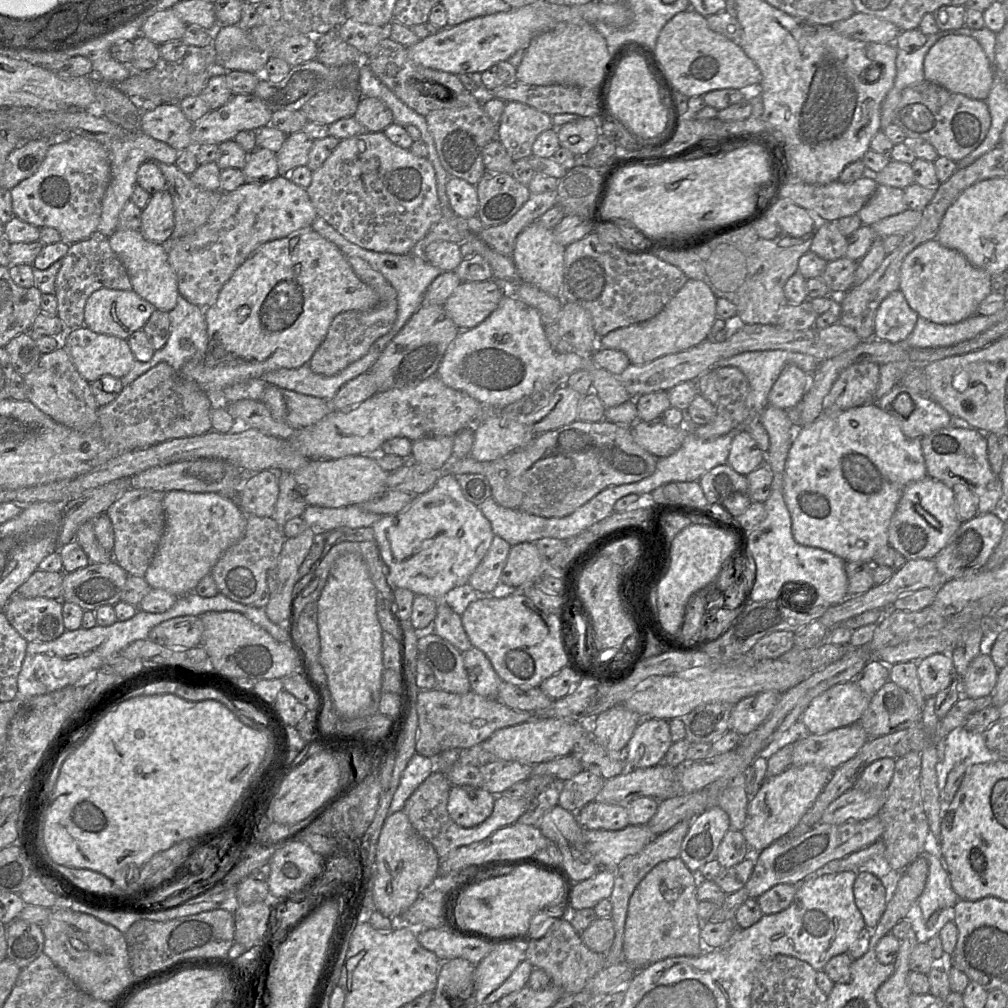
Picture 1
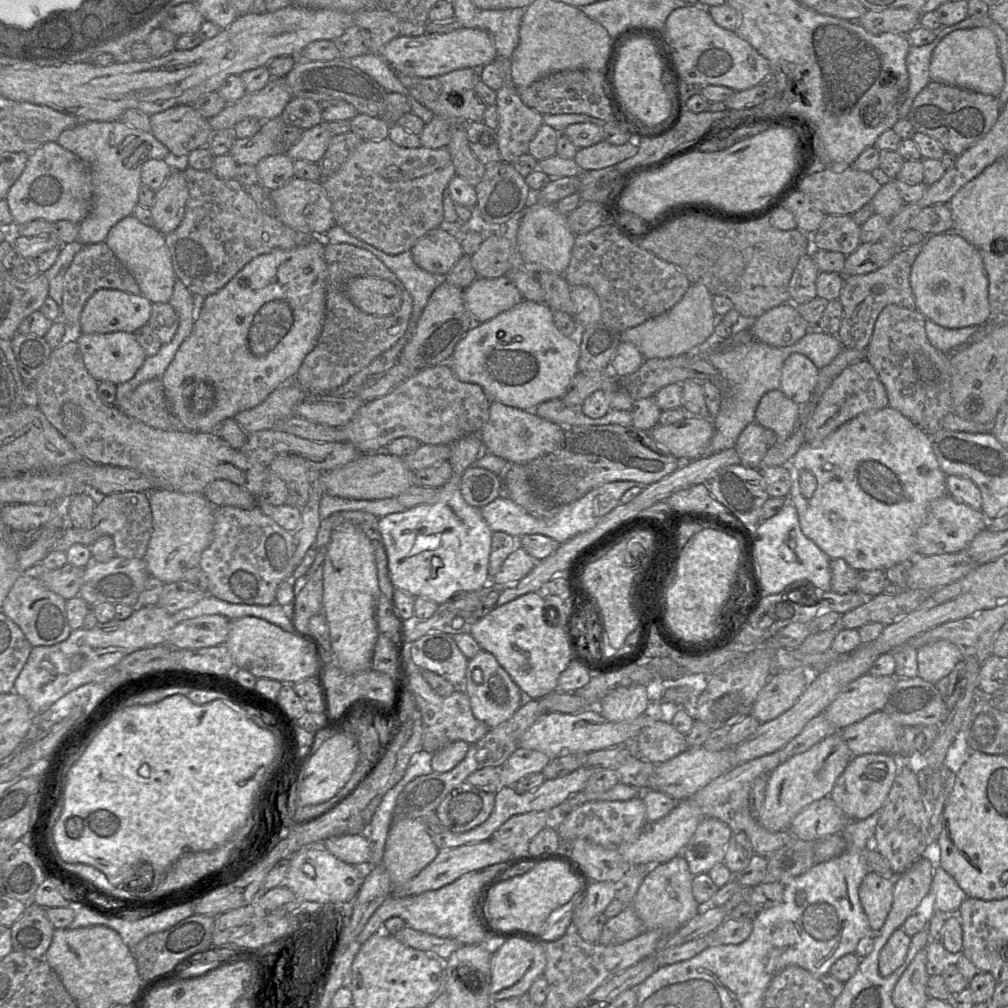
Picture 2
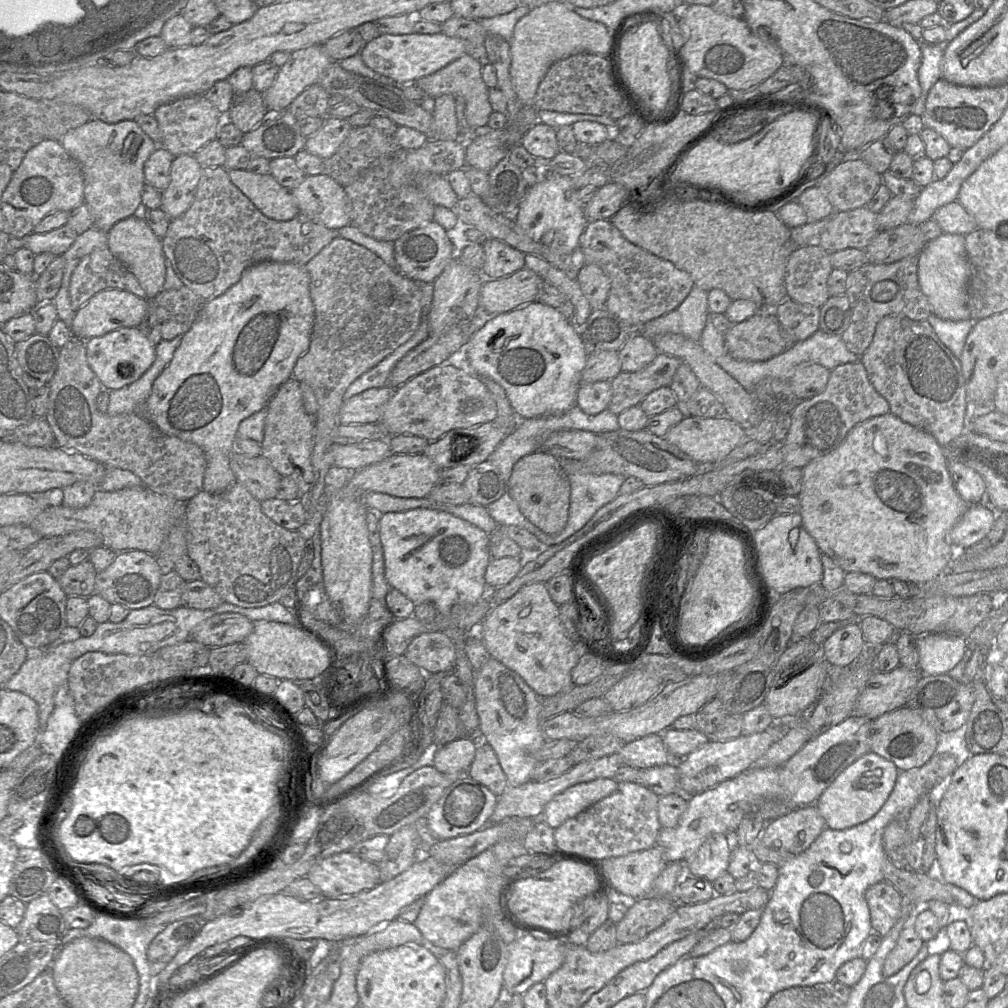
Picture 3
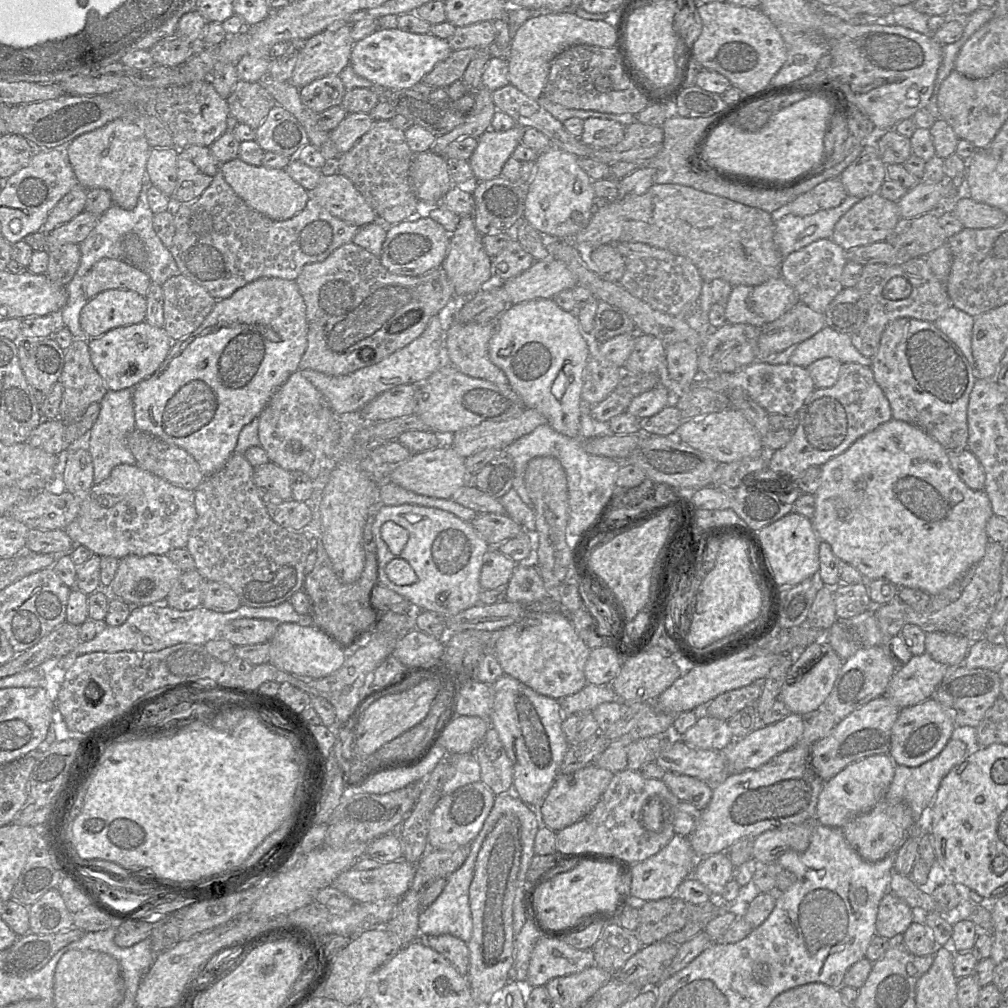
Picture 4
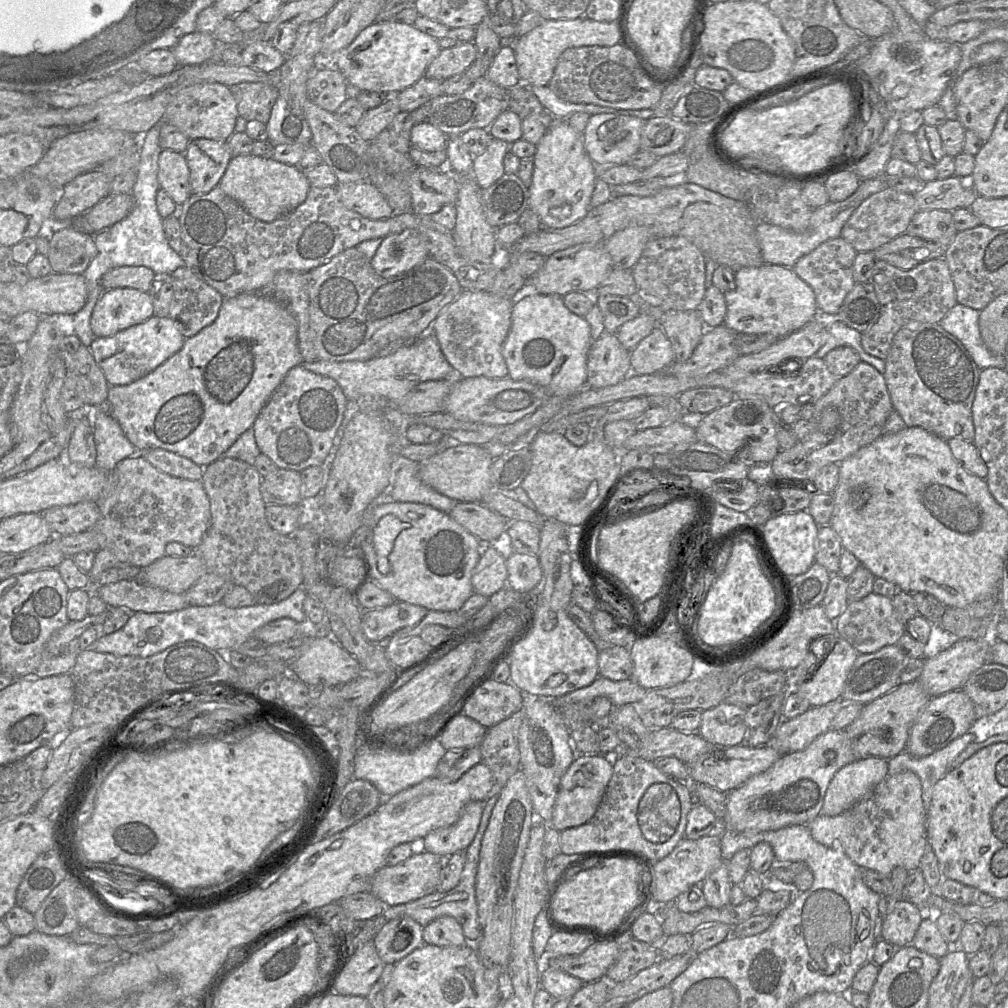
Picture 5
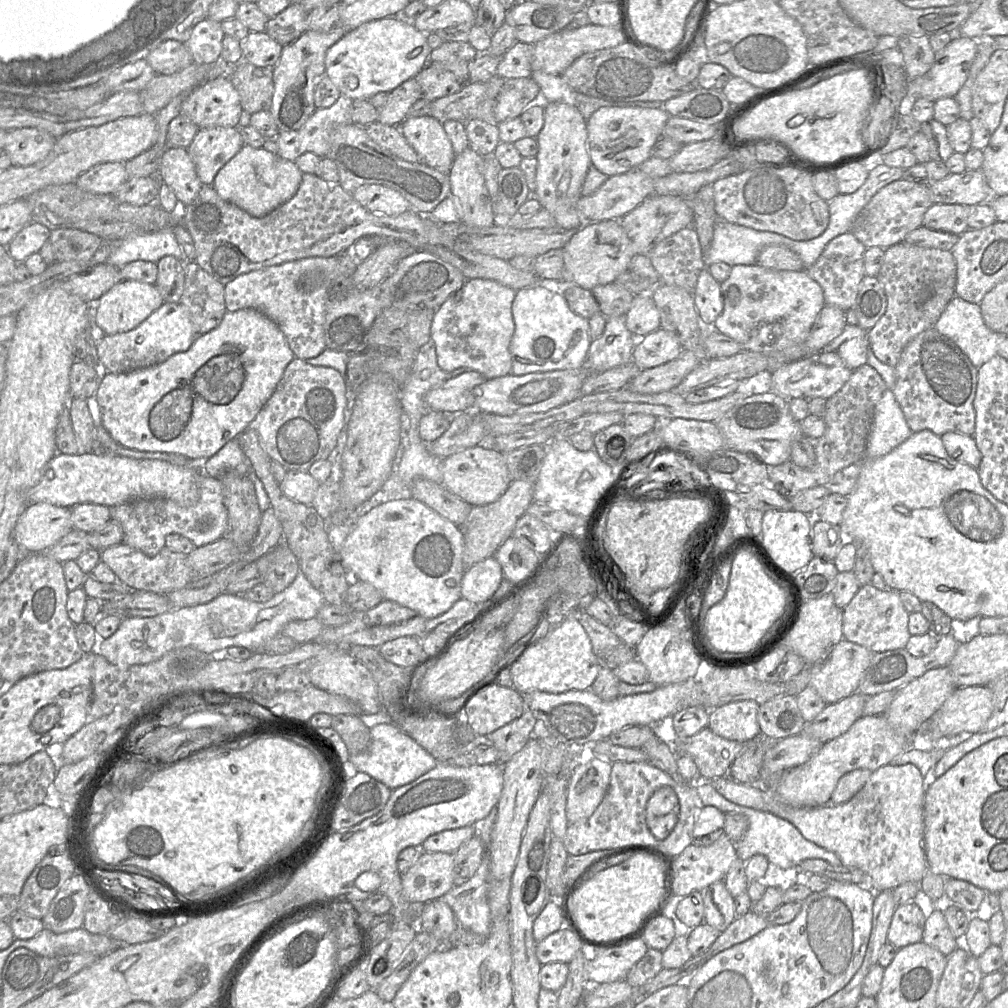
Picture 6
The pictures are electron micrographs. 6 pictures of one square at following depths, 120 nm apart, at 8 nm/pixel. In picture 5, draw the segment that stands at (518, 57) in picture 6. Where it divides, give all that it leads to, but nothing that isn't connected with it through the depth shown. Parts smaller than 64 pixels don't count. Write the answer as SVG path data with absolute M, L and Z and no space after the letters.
M512 42L504 43L493 58L486 77L502 87L513 87L520 83L520 76Z

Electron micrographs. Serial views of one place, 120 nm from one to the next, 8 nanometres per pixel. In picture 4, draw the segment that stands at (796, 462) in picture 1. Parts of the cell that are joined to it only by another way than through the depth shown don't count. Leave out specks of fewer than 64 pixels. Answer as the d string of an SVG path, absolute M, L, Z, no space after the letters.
M896 419L879 425L873 431L857 439L845 452L831 458L821 466L821 484L815 494L816 509L811 522L820 541L827 542L833 553L844 563L854 566L869 581L885 578L897 587L920 589L929 595L938 594L956 582L984 555L989 542L986 525L993 515L990 500L984 490L969 488L950 465L948 451L923 429Z

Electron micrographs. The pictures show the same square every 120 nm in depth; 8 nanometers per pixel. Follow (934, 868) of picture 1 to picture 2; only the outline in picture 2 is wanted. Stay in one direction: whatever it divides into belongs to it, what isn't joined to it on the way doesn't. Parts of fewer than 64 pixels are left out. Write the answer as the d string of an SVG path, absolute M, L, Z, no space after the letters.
M940 866L934 870L930 894L933 895L935 912L957 914L967 898L958 883Z

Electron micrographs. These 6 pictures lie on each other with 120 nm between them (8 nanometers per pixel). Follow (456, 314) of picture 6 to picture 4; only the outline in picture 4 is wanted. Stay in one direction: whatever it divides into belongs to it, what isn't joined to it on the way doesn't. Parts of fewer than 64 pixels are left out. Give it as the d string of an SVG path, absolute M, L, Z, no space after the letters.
M449 319L446 331L448 363L470 377L508 385L505 373L489 358L489 341L494 332L495 322L461 324Z

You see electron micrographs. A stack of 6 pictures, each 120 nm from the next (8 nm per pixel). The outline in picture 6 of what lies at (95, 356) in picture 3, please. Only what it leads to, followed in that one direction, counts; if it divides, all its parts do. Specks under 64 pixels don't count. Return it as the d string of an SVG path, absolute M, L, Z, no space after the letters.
M164 302L136 328L106 335L97 343L98 365L104 373L127 373L159 364L171 355L185 352L197 337L187 309L179 302Z

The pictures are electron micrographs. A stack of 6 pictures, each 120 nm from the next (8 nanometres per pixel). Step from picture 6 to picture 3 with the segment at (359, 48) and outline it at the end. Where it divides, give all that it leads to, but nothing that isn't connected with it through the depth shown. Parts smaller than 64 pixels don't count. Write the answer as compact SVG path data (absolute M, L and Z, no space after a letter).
M381 34L365 43L360 55L372 70L392 78L397 84L407 85L432 74L468 53L469 45L462 39L437 34Z

